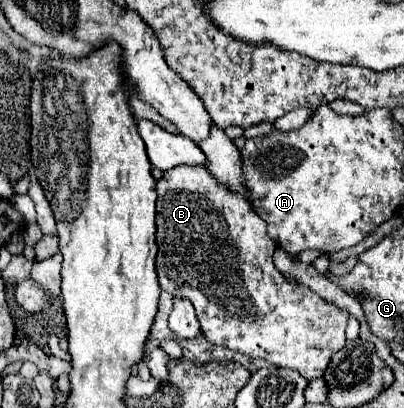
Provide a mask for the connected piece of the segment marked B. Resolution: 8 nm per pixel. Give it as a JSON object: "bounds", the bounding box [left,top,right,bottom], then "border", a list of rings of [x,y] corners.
{"bounds":[156,166,348,380],"border":[[[176,166],[176,168],[172,168],[172,170],[164,172],[164,176],[158,180],[156,190],[158,190],[158,200],[156,200],[156,244],[158,244],[156,274],[158,274],[158,280],[160,280],[160,288],[170,292],[174,298],[188,298],[194,304],[196,316],[198,316],[200,326],[202,326],[202,334],[206,336],[208,342],[212,342],[216,346],[226,346],[230,350],[238,350],[238,352],[242,352],[250,358],[268,360],[270,364],[276,364],[276,366],[282,366],[282,368],[294,368],[308,380],[322,378],[324,370],[330,364],[332,354],[336,354],[346,344],[344,330],[346,330],[348,312],[344,308],[334,308],[334,304],[322,300],[310,288],[306,288],[302,284],[290,284],[290,282],[284,280],[284,276],[280,276],[278,268],[272,262],[272,252],[276,250],[276,244],[266,236],[266,222],[252,210],[250,204],[246,204],[242,194],[226,190],[226,184],[218,182],[204,166]]]}

